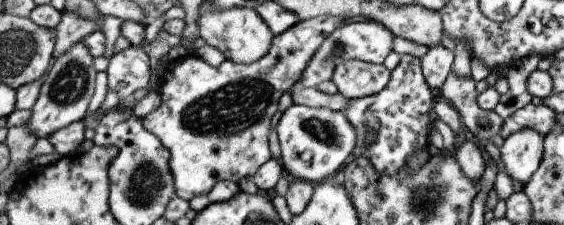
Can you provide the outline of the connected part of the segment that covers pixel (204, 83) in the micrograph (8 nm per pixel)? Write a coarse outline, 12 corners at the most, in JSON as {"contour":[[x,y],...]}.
{"contour":[[345,17],[275,36],[251,64],[169,63],[142,118],[174,194],[255,176],[279,98]]}

